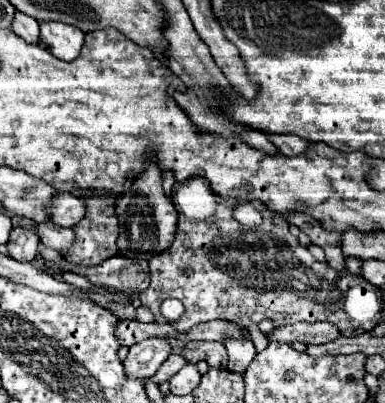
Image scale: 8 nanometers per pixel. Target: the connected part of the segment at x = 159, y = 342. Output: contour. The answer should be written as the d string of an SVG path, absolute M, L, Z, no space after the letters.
M151 337L129 347L129 355L123 361L123 367L129 377L147 379L157 373L157 369L173 353L169 337Z

